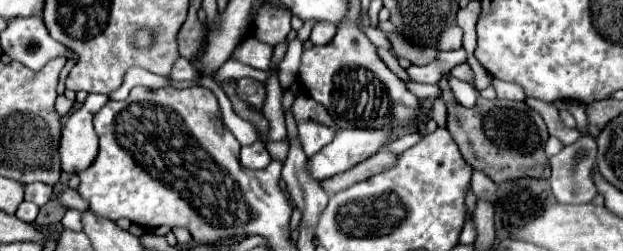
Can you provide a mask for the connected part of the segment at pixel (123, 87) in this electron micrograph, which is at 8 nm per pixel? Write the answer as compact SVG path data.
M132 66L132 68L128 68L128 72L124 74L124 80L122 80L118 92L112 92L108 98L110 98L110 100L126 100L128 92L130 92L134 86L146 86L146 88L156 90L156 88L168 86L168 78L162 78L162 76L158 76L158 74L152 74L152 72L148 72L148 70L140 68L140 66Z

